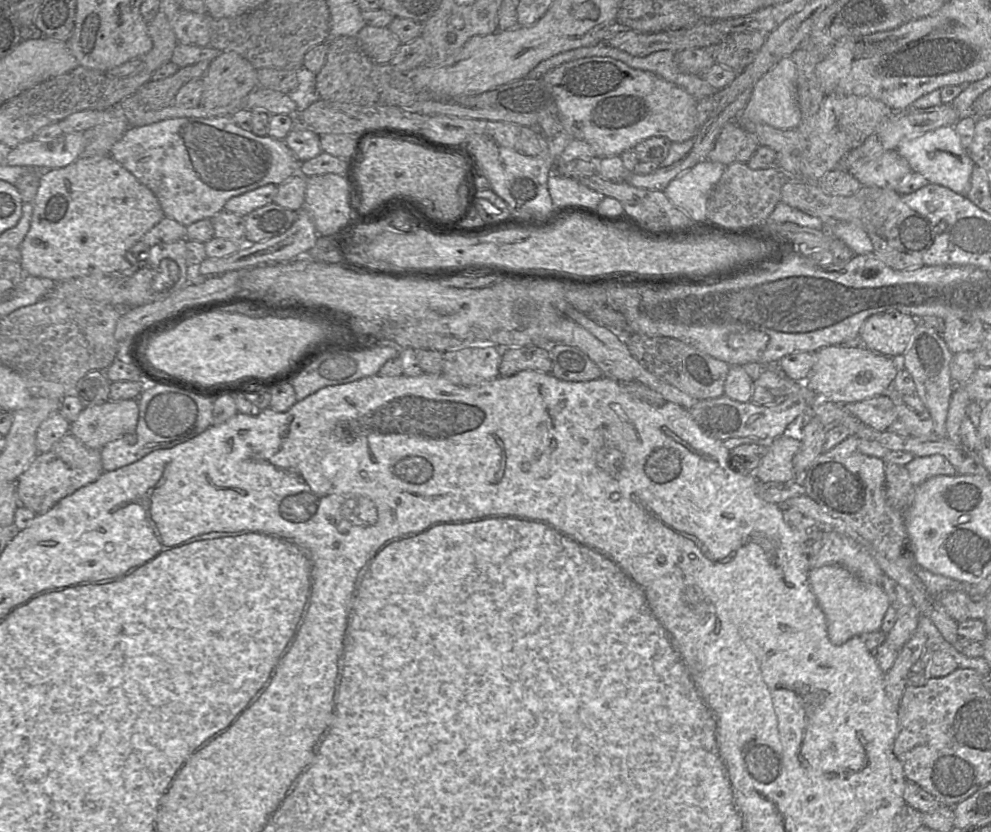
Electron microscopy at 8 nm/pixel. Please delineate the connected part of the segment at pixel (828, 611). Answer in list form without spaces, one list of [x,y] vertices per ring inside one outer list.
[[[838,565],[810,569],[808,579],[825,615],[828,637],[834,645],[841,645],[854,636],[880,629],[885,612],[890,606],[889,597],[880,585],[864,582]]]

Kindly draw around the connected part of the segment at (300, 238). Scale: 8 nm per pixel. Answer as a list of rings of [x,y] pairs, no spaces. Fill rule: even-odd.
[[[303,207],[299,211],[295,212],[297,212],[296,220],[284,233],[266,241],[254,244],[245,244],[239,251],[232,254],[231,256],[219,259],[207,258],[199,265],[195,267],[189,267],[188,283],[201,283],[208,278],[222,275],[229,271],[251,268],[258,265],[288,262],[301,256],[307,256],[308,251],[315,245],[318,234],[310,214],[305,209],[303,209]]]

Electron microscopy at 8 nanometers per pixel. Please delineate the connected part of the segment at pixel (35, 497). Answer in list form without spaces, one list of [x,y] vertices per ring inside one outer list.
[[[68,433],[50,451],[38,453],[30,462],[16,483],[18,501],[36,515],[43,514],[64,497],[96,481],[103,472],[100,450],[87,447]]]

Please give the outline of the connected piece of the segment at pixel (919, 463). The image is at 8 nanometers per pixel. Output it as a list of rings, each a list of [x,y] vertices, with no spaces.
[[[941,454],[915,456],[905,467],[914,486],[934,476],[957,474],[954,466]]]

